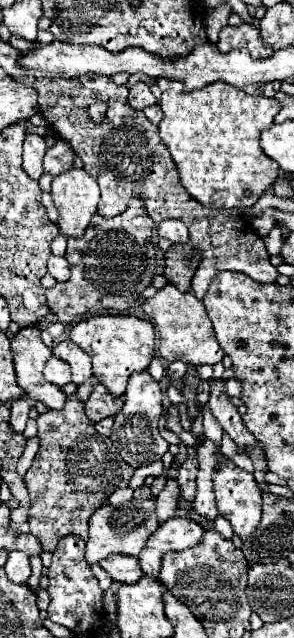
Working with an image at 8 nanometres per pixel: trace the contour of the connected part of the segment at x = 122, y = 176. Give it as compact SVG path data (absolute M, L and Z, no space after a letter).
M22 67L16 75L17 73L19 77L36 78L32 82L38 92L40 114L48 120L52 128L60 132L60 138L72 144L74 152L84 162L84 170L98 182L102 196L96 212L100 216L112 218L116 214L122 214L128 200L132 196L140 196L154 222L160 222L164 218L176 218L186 224L194 246L202 252L200 268L192 278L192 292L196 294L196 298L204 298L208 284L222 270L242 272L262 284L274 282L278 278L278 272L270 264L270 256L264 248L262 238L246 226L246 220L242 218L238 208L224 212L216 208L204 208L186 192L186 188L180 184L176 164L172 162L168 148L160 140L158 126L150 124L144 118L144 112L136 112L128 104L128 86L116 86L114 82L110 82L110 102L106 102L106 116L100 124L94 124L88 118L88 106L96 102L98 89L108 89L108 81L105 80L112 80L111 77L96 74L90 80L68 80L54 78L45 70Z

